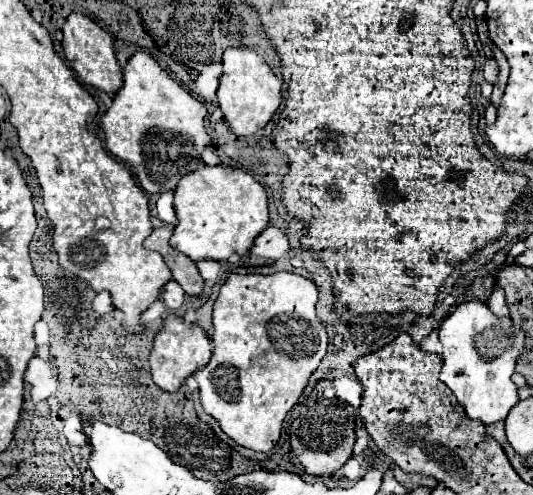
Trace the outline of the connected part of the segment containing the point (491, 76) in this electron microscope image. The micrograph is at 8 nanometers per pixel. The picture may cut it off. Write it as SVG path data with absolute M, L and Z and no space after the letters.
M487 58L487 60L485 60L483 74L485 74L485 80L487 80L487 82L495 84L495 80L497 80L497 74L499 74L499 66L497 66L497 62L495 62L493 58Z

